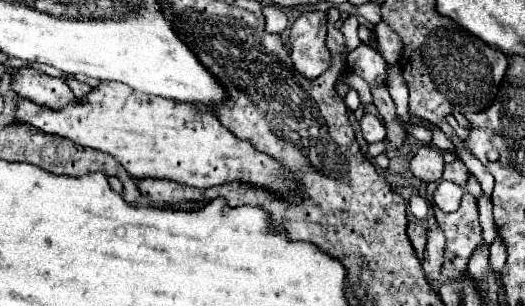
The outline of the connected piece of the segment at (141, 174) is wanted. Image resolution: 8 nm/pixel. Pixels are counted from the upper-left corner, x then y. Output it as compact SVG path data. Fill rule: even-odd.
M100 82L86 96L76 98L62 110L18 98L16 122L32 124L42 132L66 136L76 144L106 152L134 178L164 178L200 190L242 180L282 190L290 198L296 194L298 180L294 180L292 172L286 172L276 160L262 156L262 152L254 152L250 142L234 138L230 130L218 124L218 118L210 110L142 94L122 82Z

